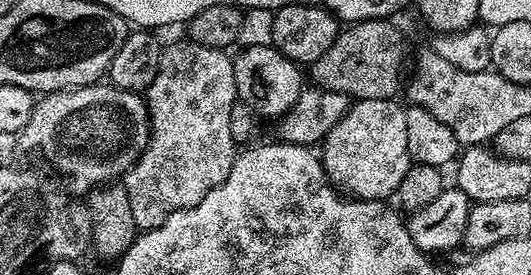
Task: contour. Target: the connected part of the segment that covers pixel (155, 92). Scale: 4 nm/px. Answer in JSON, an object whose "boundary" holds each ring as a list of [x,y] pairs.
{"boundary":[[[191,42],[165,43],[161,47],[158,74],[146,89],[150,139],[145,148],[139,149],[136,160],[122,177],[137,229],[162,226],[170,214],[202,202],[230,174],[238,155],[238,145],[230,134],[230,110],[238,102],[234,68],[233,57],[222,48]]]}

